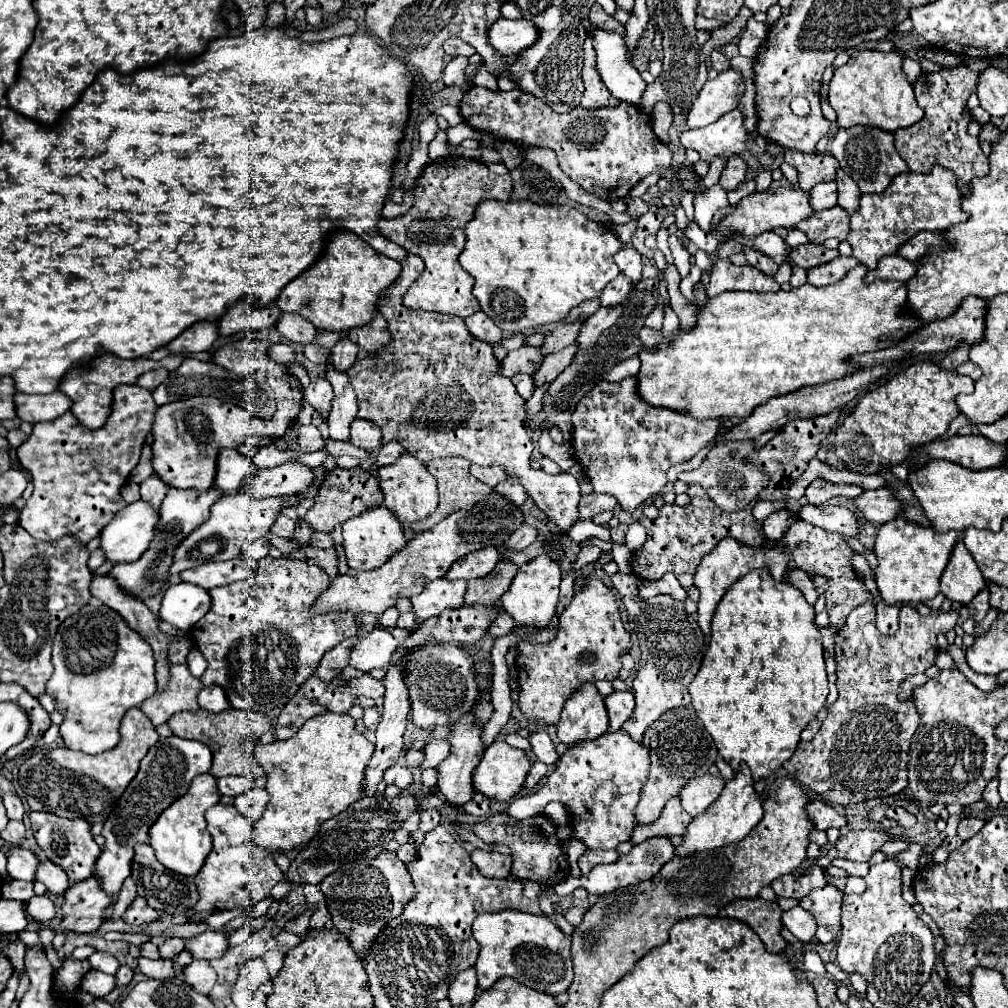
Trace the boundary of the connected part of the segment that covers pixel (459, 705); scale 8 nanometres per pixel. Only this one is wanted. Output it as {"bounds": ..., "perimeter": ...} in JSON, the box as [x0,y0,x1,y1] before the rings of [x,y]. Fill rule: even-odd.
{"bounds":[404,643,478,727],"perimeter":[[[424,643],[420,649],[408,655],[404,661],[408,669],[404,671],[404,683],[410,695],[410,717],[418,727],[450,725],[460,715],[470,711],[478,699],[478,687],[474,685],[472,655],[452,643]]]}

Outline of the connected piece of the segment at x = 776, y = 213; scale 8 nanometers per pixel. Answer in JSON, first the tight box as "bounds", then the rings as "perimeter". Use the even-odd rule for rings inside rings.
{"bounds":[712,187,814,239],"perimeter":[[[770,187],[766,191],[754,191],[750,195],[746,195],[732,213],[728,213],[726,217],[722,217],[722,221],[716,225],[716,229],[712,231],[716,237],[724,237],[724,239],[734,239],[734,237],[742,237],[742,239],[754,239],[766,231],[772,231],[776,227],[794,227],[798,221],[810,217],[814,211],[808,203],[808,193],[802,189],[792,189],[792,187]]]}

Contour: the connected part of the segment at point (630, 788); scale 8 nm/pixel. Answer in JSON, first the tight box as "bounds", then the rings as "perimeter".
{"bounds":[510,731,648,849],"perimeter":[[[608,731],[598,741],[578,741],[560,755],[546,787],[538,793],[516,797],[510,803],[510,817],[532,817],[542,813],[550,801],[560,801],[572,815],[574,837],[582,839],[588,849],[616,849],[630,839],[636,827],[634,807],[646,783],[648,765],[648,747],[632,741],[626,731]]]}

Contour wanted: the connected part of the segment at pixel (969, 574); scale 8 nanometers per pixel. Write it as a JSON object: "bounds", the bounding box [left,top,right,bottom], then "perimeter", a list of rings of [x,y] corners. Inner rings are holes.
{"bounds":[940,539,984,605],"perimeter":[[[958,539],[950,555],[950,561],[942,573],[940,591],[952,601],[960,601],[962,605],[968,605],[972,597],[982,589],[984,589],[982,571],[978,569],[964,541]]]}

